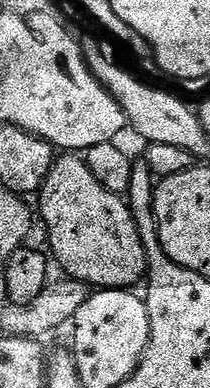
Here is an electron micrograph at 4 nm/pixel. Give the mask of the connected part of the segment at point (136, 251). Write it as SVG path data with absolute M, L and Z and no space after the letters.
M65 154L61 157L54 159L53 168L47 174L45 184L41 187L39 199L41 199L41 216L39 212L39 220L45 223L45 228L49 231L49 244L53 247L52 259L58 260L61 263L61 268L65 271L66 277L74 280L82 280L85 284L92 286L94 289L100 290L103 288L124 288L126 290L132 289L133 284L142 283L143 277L146 275L147 269L145 266L145 251L143 250L143 242L139 242L139 230L133 221L133 215L129 209L128 203L122 197L111 194L111 190L107 190L103 186L99 186L99 181L95 179L95 174L91 174L91 170L86 166L84 159L77 154Z

